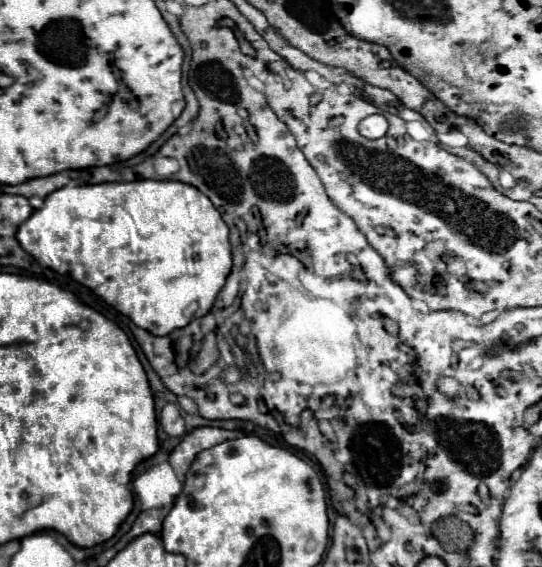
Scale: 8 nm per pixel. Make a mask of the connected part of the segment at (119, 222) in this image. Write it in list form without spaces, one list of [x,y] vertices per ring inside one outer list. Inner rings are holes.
[[[170,179],[62,187],[50,193],[44,199],[44,207],[34,211],[30,219],[18,227],[16,239],[42,267],[60,275],[70,275],[108,305],[134,303],[134,307],[126,311],[126,317],[130,317],[136,327],[158,337],[170,335],[172,331],[186,327],[192,319],[204,317],[232,271],[228,227],[220,211],[194,185]],[[190,303],[198,303],[198,317],[184,315],[184,309]]]

